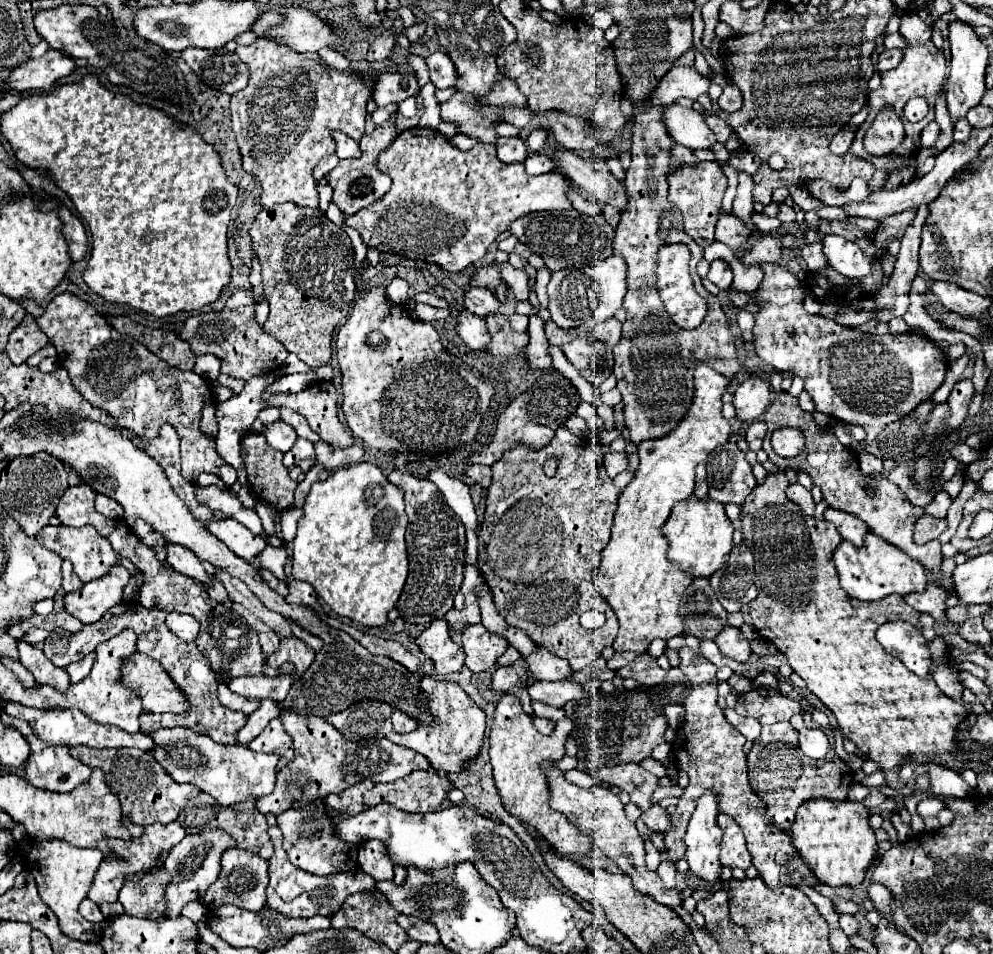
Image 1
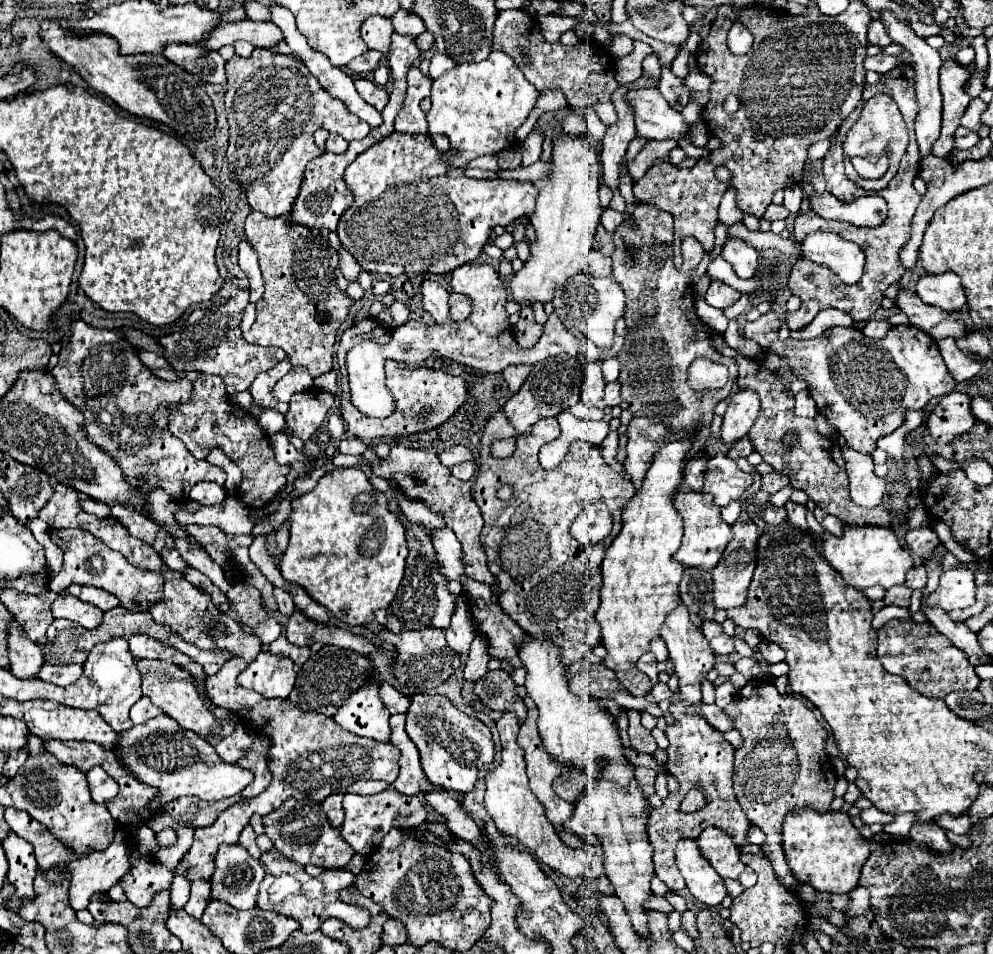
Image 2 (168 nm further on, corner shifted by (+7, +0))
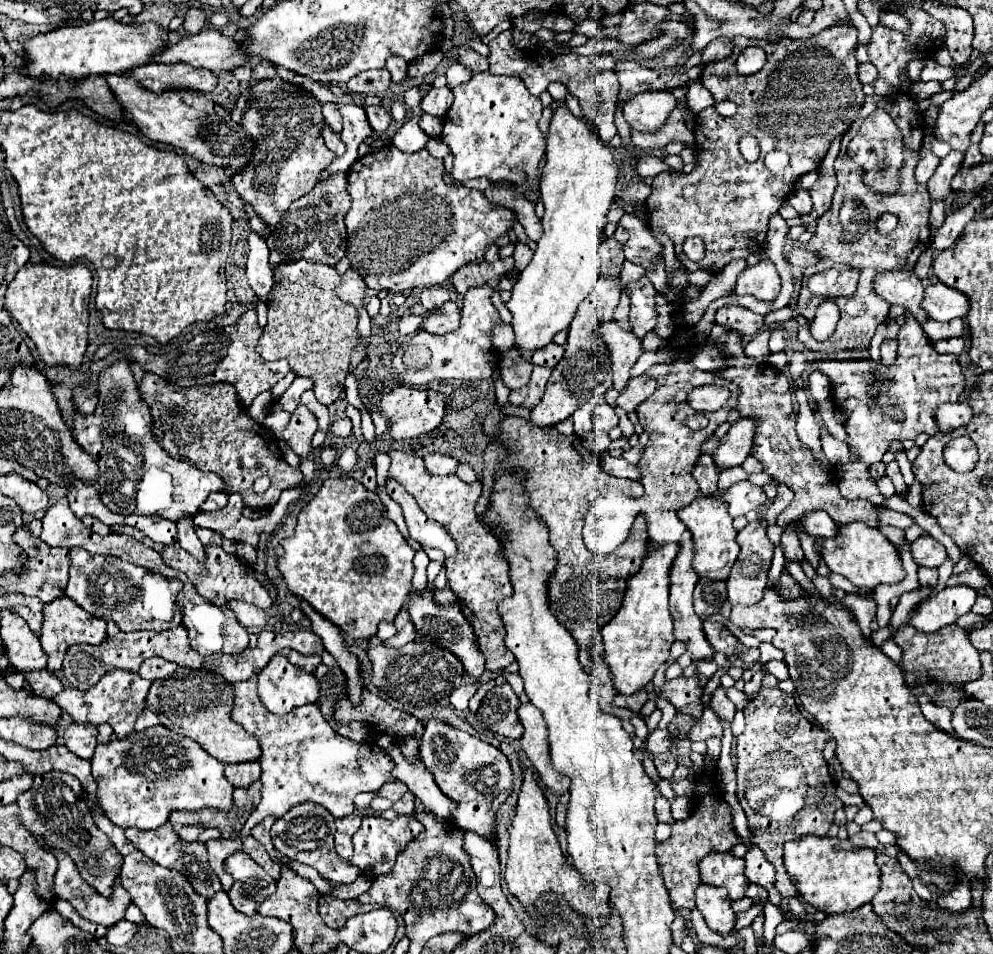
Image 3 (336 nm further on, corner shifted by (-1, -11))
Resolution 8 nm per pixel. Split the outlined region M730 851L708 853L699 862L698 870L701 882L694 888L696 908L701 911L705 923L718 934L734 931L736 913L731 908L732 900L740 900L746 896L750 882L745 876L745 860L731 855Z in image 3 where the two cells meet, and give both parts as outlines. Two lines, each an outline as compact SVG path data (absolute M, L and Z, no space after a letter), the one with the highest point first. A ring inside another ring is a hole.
M729 852L708 853L699 862L698 870L702 883L725 888L731 900L740 900L750 885L744 873L745 860Z
M698 882L694 899L708 927L718 934L734 931L736 913L731 908L732 900L725 888Z

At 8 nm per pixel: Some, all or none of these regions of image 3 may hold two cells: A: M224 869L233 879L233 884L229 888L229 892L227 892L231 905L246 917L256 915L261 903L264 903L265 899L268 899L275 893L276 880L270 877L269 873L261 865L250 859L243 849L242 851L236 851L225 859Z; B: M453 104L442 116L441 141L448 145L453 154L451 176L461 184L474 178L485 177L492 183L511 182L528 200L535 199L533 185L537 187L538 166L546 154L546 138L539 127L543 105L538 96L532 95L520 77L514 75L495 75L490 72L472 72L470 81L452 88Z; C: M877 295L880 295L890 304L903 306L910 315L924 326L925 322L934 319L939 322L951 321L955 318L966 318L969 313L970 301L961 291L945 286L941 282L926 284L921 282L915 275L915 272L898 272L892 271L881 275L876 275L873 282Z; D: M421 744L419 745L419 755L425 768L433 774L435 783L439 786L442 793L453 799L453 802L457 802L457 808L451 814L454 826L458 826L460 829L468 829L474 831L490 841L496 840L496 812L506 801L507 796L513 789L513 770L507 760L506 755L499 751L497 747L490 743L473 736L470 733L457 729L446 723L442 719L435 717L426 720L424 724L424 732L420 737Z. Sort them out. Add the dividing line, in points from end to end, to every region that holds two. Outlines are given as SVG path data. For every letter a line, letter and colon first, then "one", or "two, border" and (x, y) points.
A: one
B: one
C: two, border (925, 283), (920, 304), (929, 317)
D: one

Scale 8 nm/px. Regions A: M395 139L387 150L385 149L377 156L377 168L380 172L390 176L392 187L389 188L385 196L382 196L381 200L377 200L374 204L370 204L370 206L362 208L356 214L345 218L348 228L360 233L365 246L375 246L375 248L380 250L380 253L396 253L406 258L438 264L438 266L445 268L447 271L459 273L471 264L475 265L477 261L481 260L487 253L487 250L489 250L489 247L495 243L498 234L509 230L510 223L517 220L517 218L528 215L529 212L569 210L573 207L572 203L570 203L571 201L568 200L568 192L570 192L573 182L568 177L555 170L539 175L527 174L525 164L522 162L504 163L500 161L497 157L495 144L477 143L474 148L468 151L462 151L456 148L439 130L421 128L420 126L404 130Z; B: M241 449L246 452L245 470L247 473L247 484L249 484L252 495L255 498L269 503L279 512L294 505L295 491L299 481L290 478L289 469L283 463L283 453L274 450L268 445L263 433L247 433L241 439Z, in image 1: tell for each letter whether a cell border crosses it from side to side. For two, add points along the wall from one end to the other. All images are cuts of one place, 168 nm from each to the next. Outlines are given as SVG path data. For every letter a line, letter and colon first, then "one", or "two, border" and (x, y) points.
A: one
B: one

